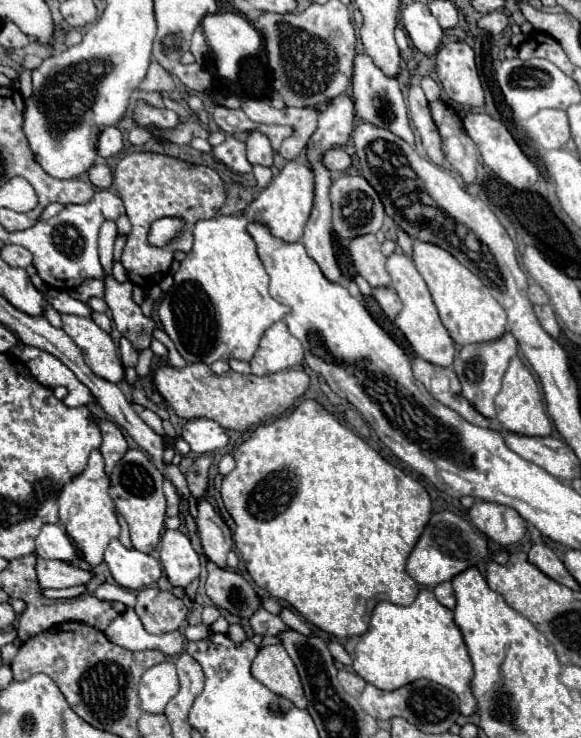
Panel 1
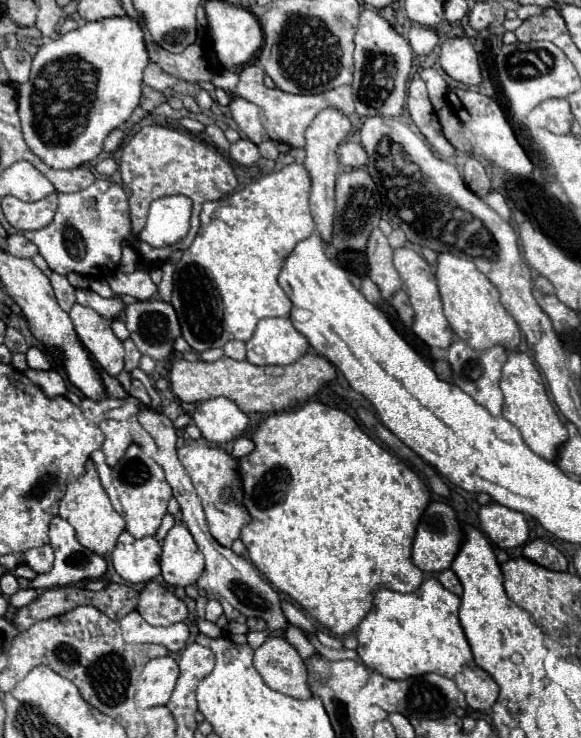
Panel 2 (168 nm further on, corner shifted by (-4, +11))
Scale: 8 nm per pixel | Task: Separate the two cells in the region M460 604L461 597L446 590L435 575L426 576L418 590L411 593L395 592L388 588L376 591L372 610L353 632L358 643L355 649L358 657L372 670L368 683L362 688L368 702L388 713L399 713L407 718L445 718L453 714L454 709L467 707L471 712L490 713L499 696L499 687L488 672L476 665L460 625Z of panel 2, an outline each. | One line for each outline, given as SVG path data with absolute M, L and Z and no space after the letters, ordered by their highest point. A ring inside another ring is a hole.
M435 575L426 576L418 590L411 593L378 589L372 610L353 632L359 659L370 670L391 680L432 672L446 676L456 682L471 712L490 713L499 696L499 687L488 672L476 665L460 625L460 604L461 597L446 590Z
M372 671L368 683L362 688L362 694L366 696L368 702L380 706L382 710L399 713L407 718L439 719L453 714L456 708L467 708L465 696L458 689L456 682L435 672L405 680L391 680L379 672Z

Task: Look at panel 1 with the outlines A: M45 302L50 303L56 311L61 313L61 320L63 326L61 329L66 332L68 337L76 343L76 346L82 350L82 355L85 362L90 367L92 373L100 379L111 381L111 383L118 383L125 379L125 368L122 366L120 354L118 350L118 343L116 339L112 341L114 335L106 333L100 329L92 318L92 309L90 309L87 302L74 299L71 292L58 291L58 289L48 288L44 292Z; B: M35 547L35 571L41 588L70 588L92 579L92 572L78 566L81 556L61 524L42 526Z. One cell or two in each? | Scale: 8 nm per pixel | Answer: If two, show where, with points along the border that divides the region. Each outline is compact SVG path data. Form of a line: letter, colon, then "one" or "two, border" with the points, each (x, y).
A: two, border (61, 314), (70, 313), (90, 318)
B: two, border (37, 557), (42, 556), (44, 558), (77, 564)

